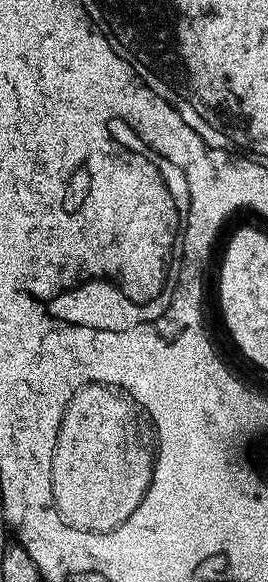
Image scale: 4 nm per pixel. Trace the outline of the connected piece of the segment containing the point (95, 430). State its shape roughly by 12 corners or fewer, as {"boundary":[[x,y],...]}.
{"boundary":[[88,384],[52,454],[54,508],[81,532],[139,511],[155,453],[135,405]]}

